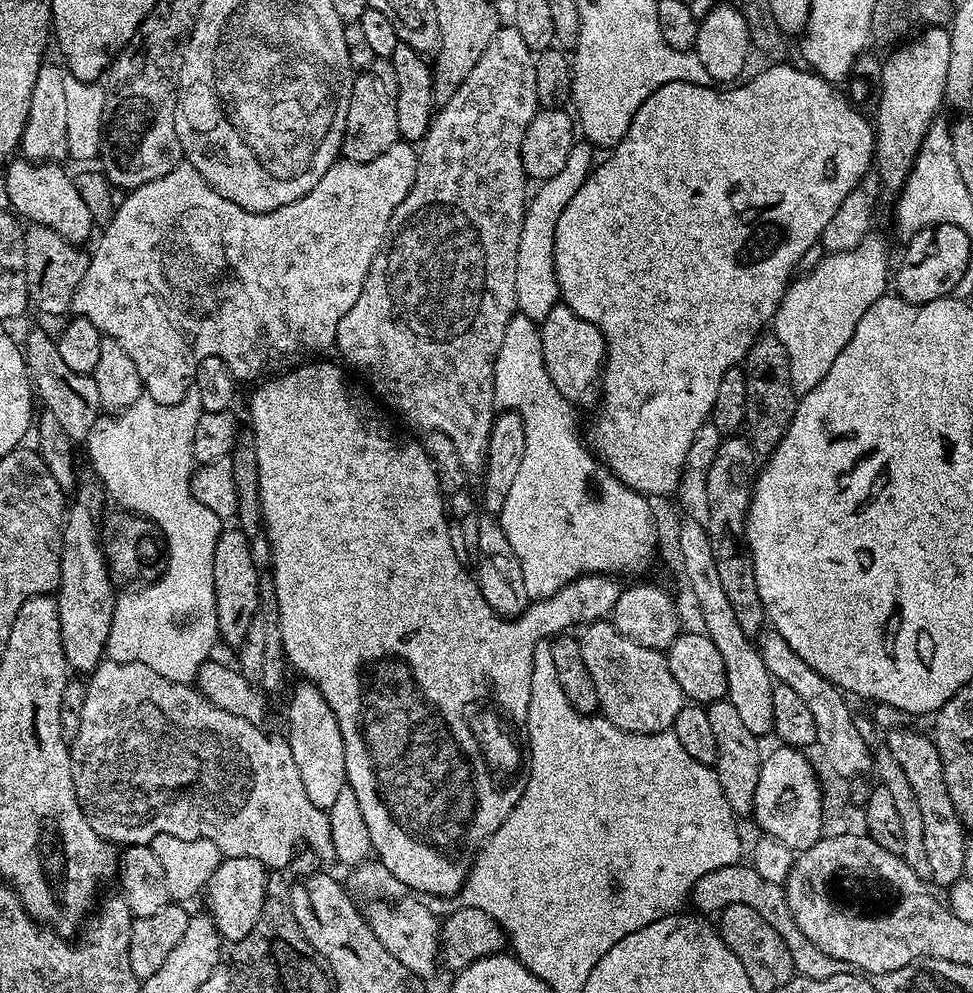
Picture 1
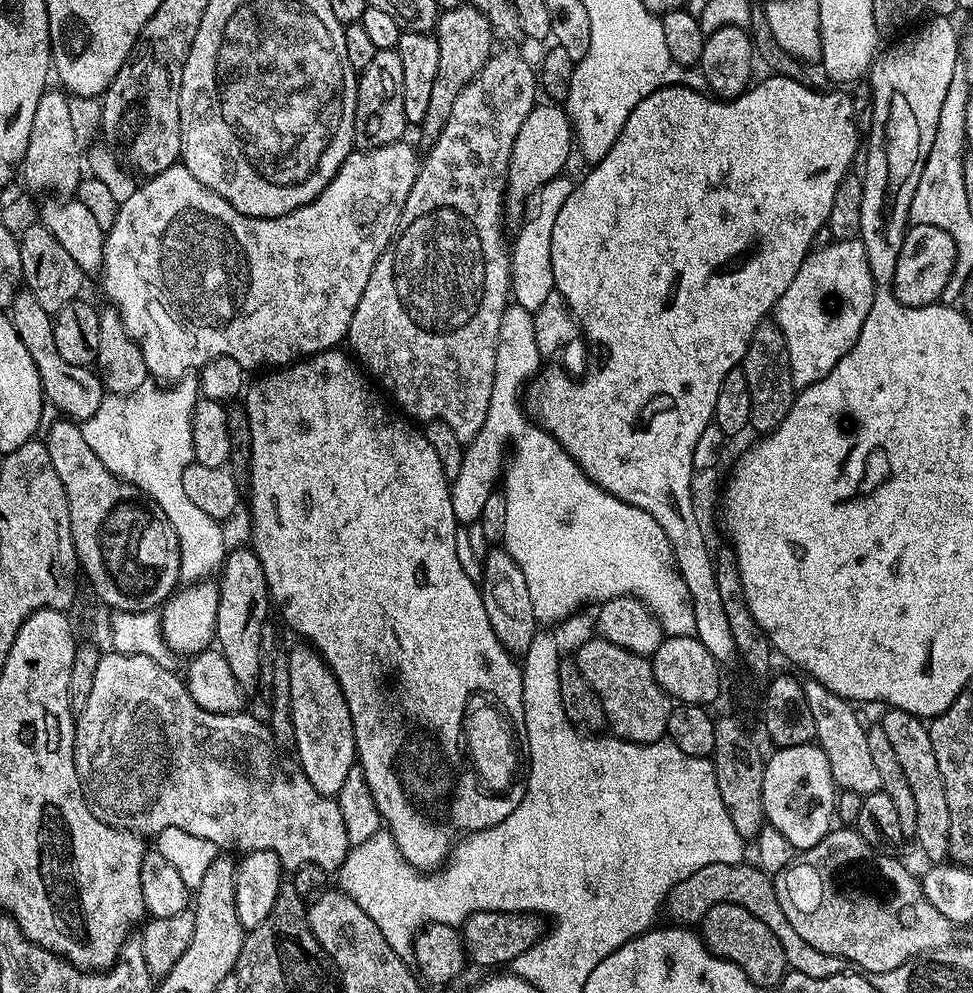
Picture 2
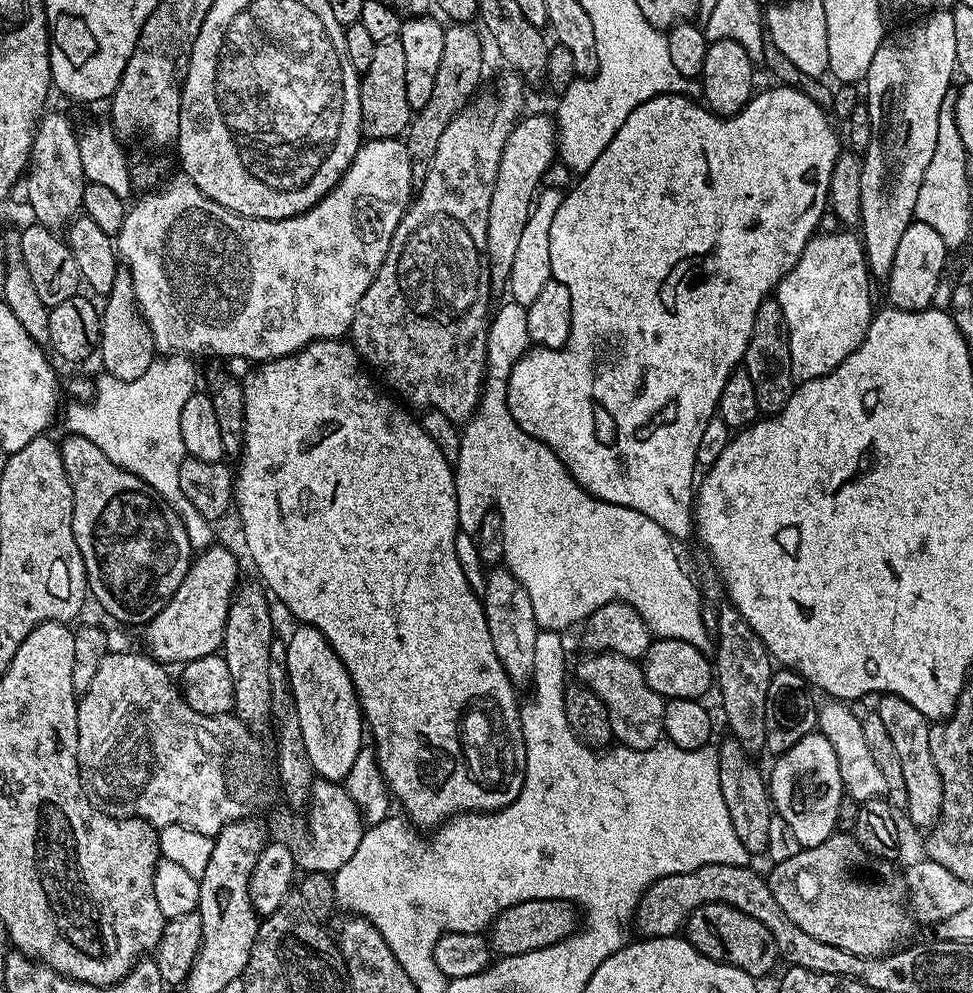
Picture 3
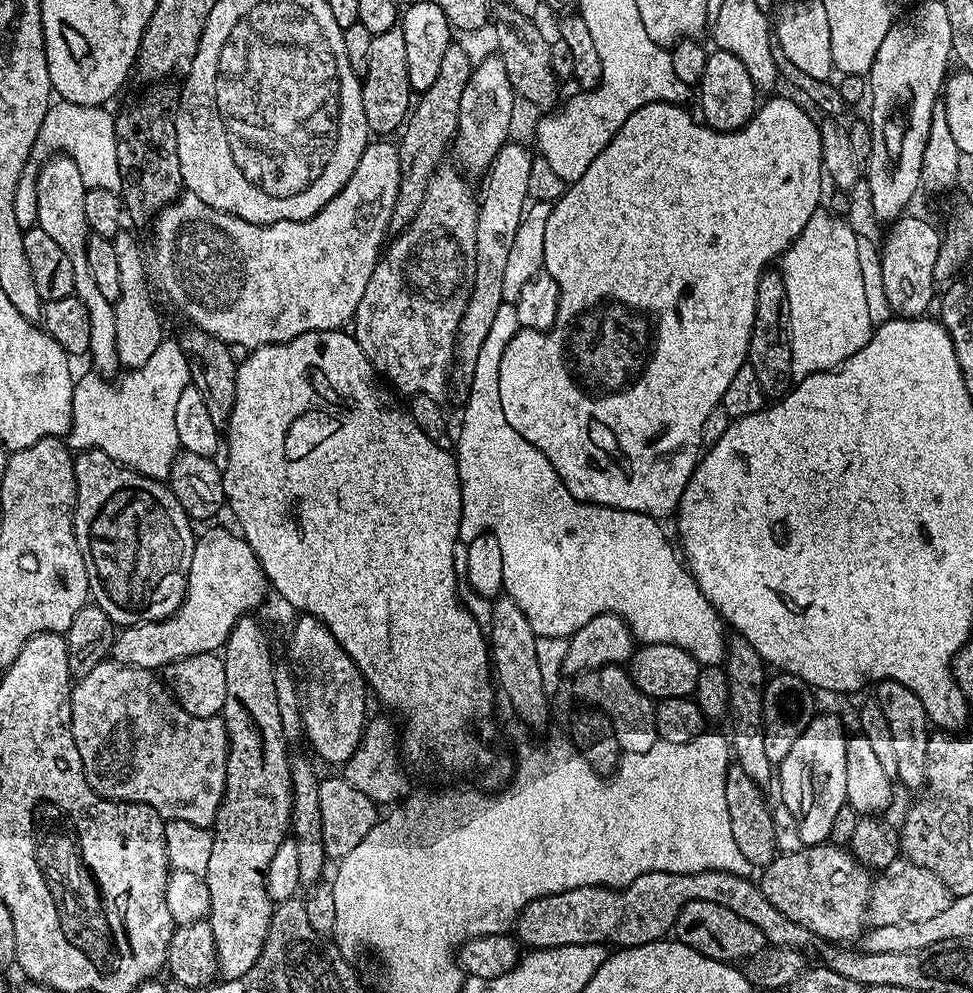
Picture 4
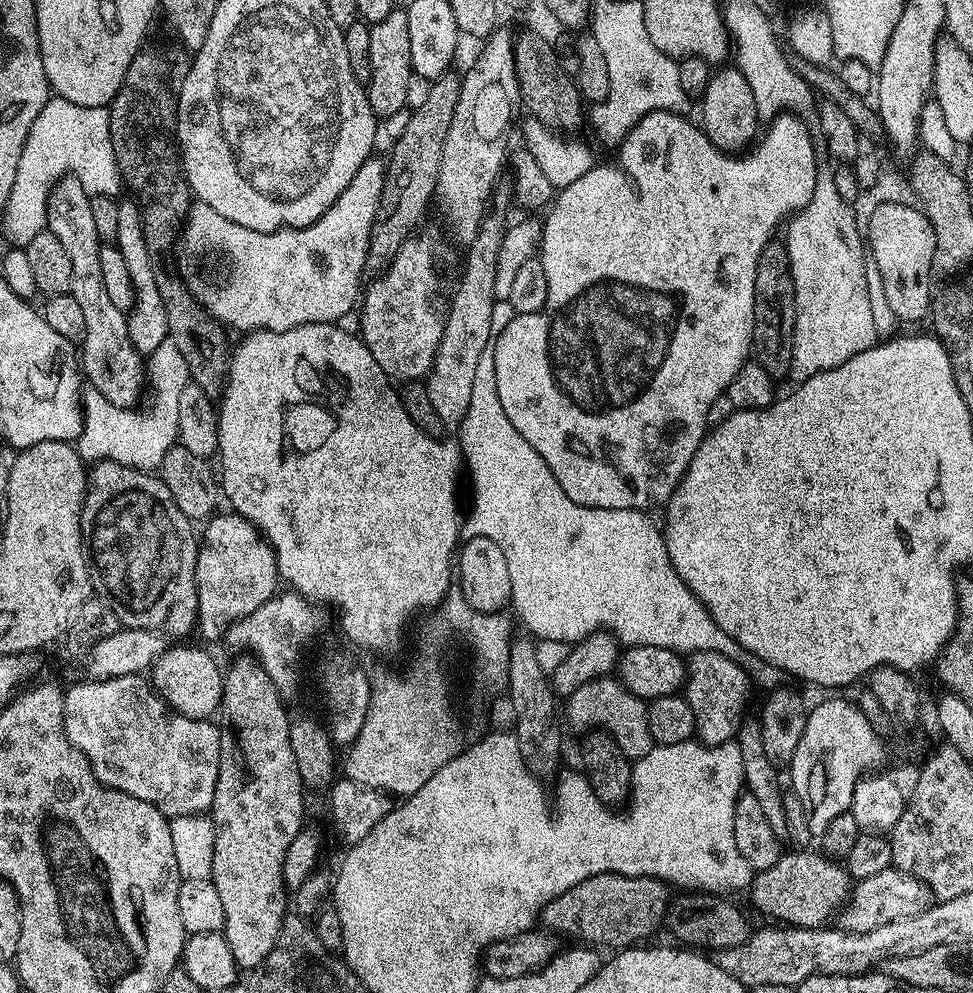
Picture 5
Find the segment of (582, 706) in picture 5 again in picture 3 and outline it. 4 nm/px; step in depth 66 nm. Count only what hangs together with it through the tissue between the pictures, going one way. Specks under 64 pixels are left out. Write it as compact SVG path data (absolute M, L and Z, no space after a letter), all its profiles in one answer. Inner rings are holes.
M593 652L585 657L576 668L575 679L602 698L610 714L613 737L626 748L652 748L661 743L666 700L650 690L643 667L637 661L613 652Z

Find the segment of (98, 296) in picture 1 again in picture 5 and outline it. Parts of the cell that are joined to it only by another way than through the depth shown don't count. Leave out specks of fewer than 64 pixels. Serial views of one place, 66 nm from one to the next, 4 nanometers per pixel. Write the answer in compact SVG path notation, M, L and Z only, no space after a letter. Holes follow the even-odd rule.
M376 159L367 160L330 210L305 228L280 228L277 232L250 230L246 226L238 226L238 222L230 222L230 218L222 218L214 206L193 203L174 245L174 268L180 281L213 318L229 329L237 328L240 334L285 332L303 324L343 321L343 316L352 307L352 311L357 307L362 296L360 279L366 276L370 230L384 189L386 164L383 159Z

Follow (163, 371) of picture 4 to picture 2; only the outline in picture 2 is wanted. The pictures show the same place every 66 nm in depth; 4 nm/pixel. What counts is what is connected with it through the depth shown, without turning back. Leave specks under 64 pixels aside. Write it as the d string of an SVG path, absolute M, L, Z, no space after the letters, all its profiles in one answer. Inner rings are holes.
M190 374L171 386L146 382L128 396L105 395L102 406L80 424L82 438L102 458L102 466L144 493L174 526L180 547L180 578L184 582L211 577L226 555L221 521L210 518L206 510L198 510L182 487L182 470L193 463L192 415L199 399L199 379Z

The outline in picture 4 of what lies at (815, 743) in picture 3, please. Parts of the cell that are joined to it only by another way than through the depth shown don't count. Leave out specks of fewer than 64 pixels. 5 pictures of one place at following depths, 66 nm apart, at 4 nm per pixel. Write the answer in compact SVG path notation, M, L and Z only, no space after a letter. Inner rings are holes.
M813 716L802 738L794 742L790 754L778 766L779 799L798 818L805 846L822 844L829 839L838 810L846 802L846 731L836 716Z

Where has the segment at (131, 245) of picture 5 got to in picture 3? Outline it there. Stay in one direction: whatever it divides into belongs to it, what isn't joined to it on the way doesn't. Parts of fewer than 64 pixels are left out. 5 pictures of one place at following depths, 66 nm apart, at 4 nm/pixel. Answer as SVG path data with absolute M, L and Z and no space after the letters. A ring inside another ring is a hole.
M127 270L117 271L114 278L114 290L110 290L103 304L100 312L98 345L98 360L100 356L101 362L104 363L103 371L119 380L142 378L142 374L146 374L146 369L151 366L154 359L152 332L136 306L134 282Z

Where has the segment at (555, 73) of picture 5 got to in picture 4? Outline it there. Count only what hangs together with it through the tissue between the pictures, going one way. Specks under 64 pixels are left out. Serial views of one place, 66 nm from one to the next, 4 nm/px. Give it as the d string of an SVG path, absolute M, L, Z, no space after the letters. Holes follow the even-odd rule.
M506 2L491 5L490 24L497 30L495 51L506 66L506 74L510 74L510 86L523 103L525 100L536 108L544 108L540 110L552 110L561 99L559 88L561 85L550 66L549 37L546 38L540 33L536 22L533 17L518 14L518 10L514 10L514 6Z

